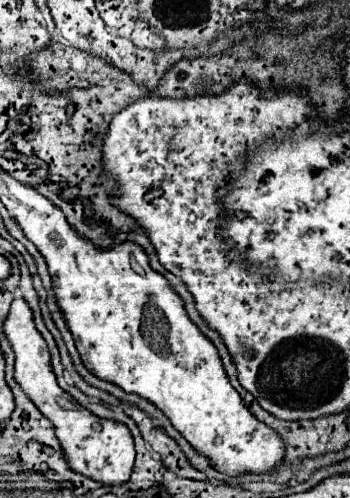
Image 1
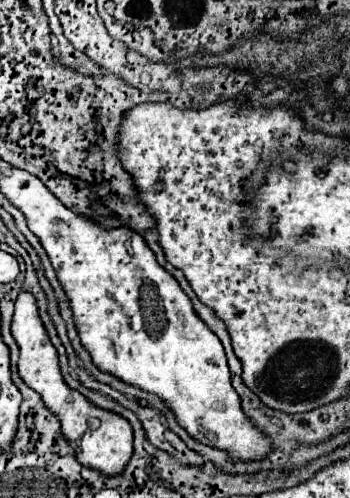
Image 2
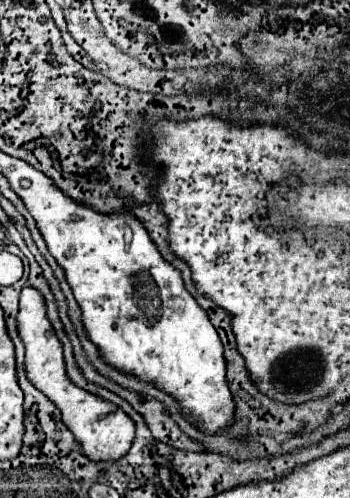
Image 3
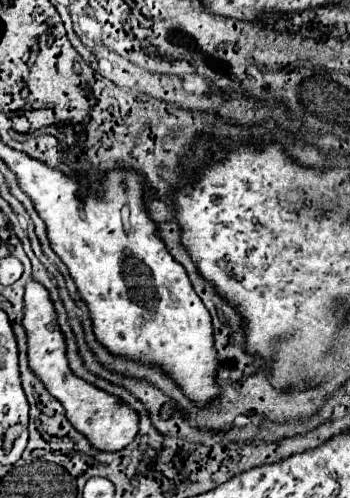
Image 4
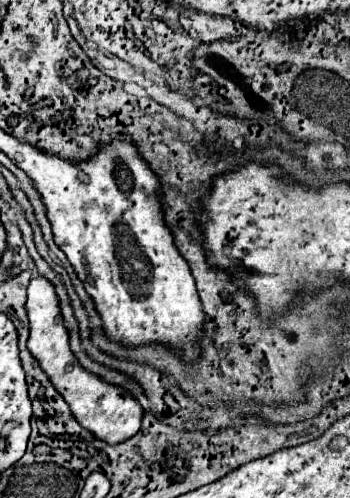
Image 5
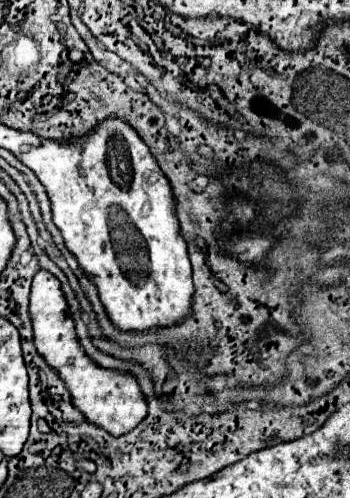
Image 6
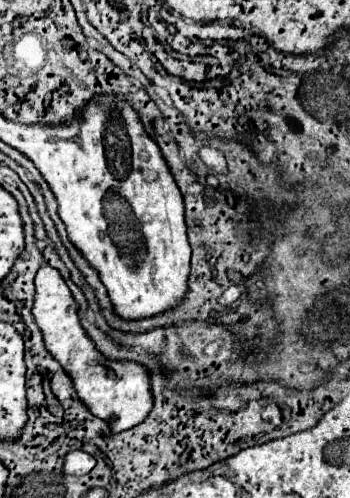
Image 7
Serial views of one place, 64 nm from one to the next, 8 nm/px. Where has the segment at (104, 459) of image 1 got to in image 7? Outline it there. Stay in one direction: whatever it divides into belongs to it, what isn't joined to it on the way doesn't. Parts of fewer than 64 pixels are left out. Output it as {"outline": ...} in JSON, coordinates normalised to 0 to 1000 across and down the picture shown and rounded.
{"outline":[[[126,530],[103,550],[97,574],[97,647],[109,651],[126,675],[126,695],[137,699],[149,719],[166,723],[183,747],[194,747],[194,755],[206,759],[229,807],[246,811],[246,819],[257,819],[269,835],[297,843],[320,859],[320,867],[354,867],[411,847],[411,839],[434,823],[429,751],[411,743],[411,735],[389,727],[314,727],[269,699],[263,683],[229,655],[217,606],[166,542]]]}

